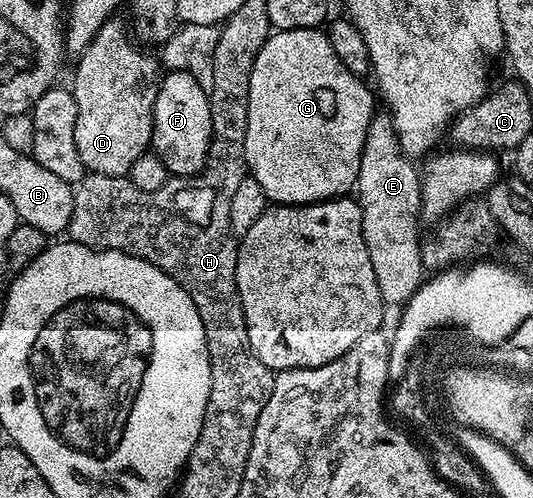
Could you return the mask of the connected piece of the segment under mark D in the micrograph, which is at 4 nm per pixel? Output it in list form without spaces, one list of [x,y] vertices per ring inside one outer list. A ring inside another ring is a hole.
[[[110,18],[97,31],[91,43],[76,57],[77,69],[73,72],[73,84],[71,83],[77,111],[75,114],[75,150],[79,150],[79,158],[89,172],[128,177],[135,158],[139,158],[139,154],[150,151],[153,142],[155,96],[163,75],[163,68],[158,57],[153,56],[140,52],[129,41],[124,26],[117,21],[117,18]]]

